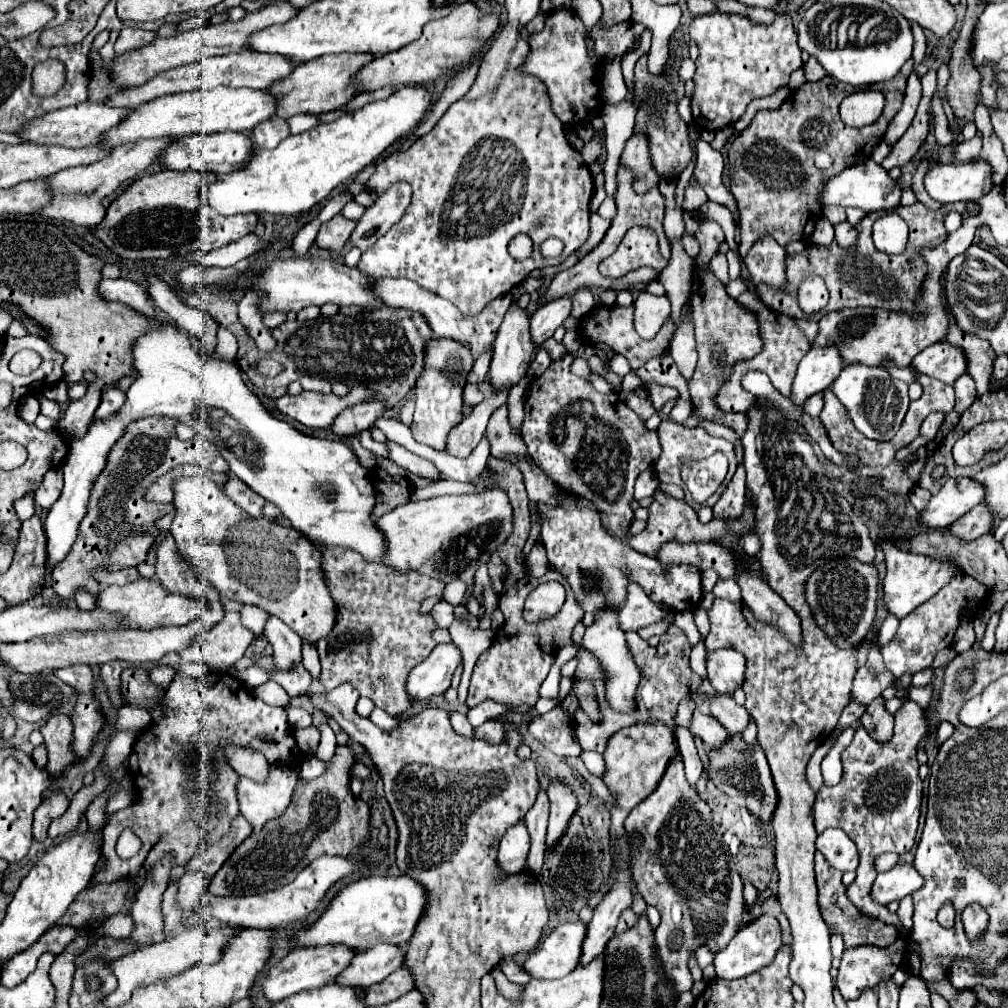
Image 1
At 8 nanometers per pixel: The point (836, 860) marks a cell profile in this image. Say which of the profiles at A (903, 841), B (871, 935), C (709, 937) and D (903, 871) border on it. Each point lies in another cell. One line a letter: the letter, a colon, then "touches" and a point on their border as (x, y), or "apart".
A: touches (849, 838)
B: touches (829, 862)
C: apart
D: apart

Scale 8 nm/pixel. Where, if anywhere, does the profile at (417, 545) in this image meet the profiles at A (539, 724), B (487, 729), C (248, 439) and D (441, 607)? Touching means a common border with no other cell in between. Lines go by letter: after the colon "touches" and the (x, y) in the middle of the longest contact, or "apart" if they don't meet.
A: apart
B: apart
C: touches (383, 538)
D: apart

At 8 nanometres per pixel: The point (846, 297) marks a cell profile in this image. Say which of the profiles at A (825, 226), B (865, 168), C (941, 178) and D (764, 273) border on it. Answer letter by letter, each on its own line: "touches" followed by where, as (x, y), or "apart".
A: touches (821, 244)
B: touches (883, 209)
C: touches (954, 202)
D: touches (784, 277)

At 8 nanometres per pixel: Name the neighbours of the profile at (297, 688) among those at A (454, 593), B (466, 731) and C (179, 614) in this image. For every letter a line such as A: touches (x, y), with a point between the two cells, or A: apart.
A: apart
B: apart
C: apart

